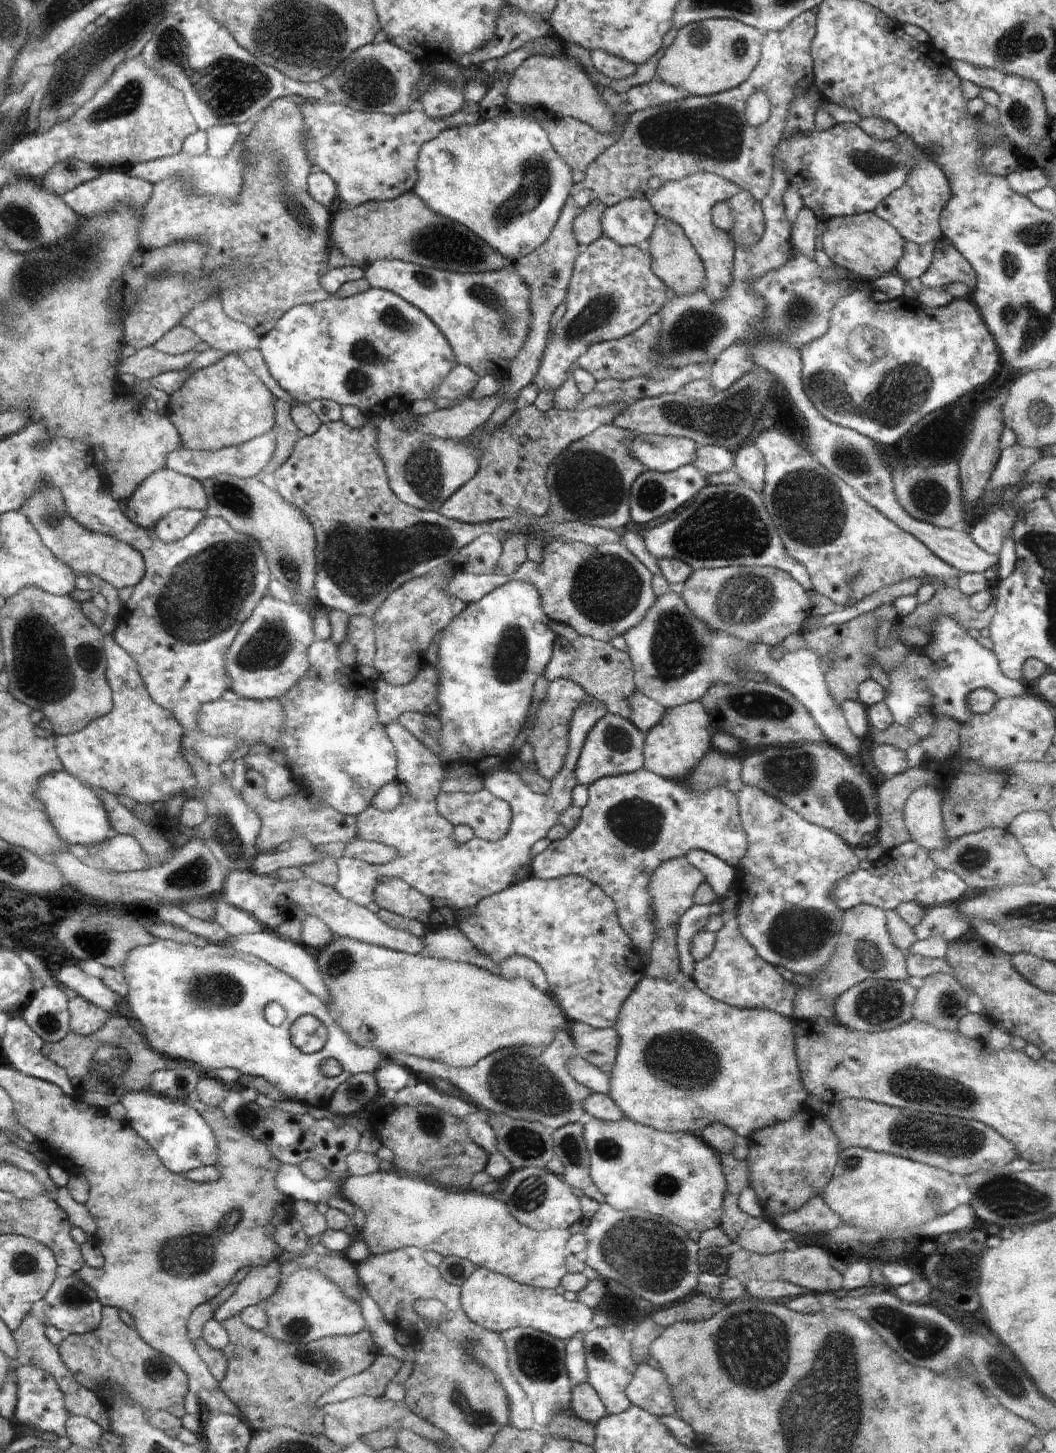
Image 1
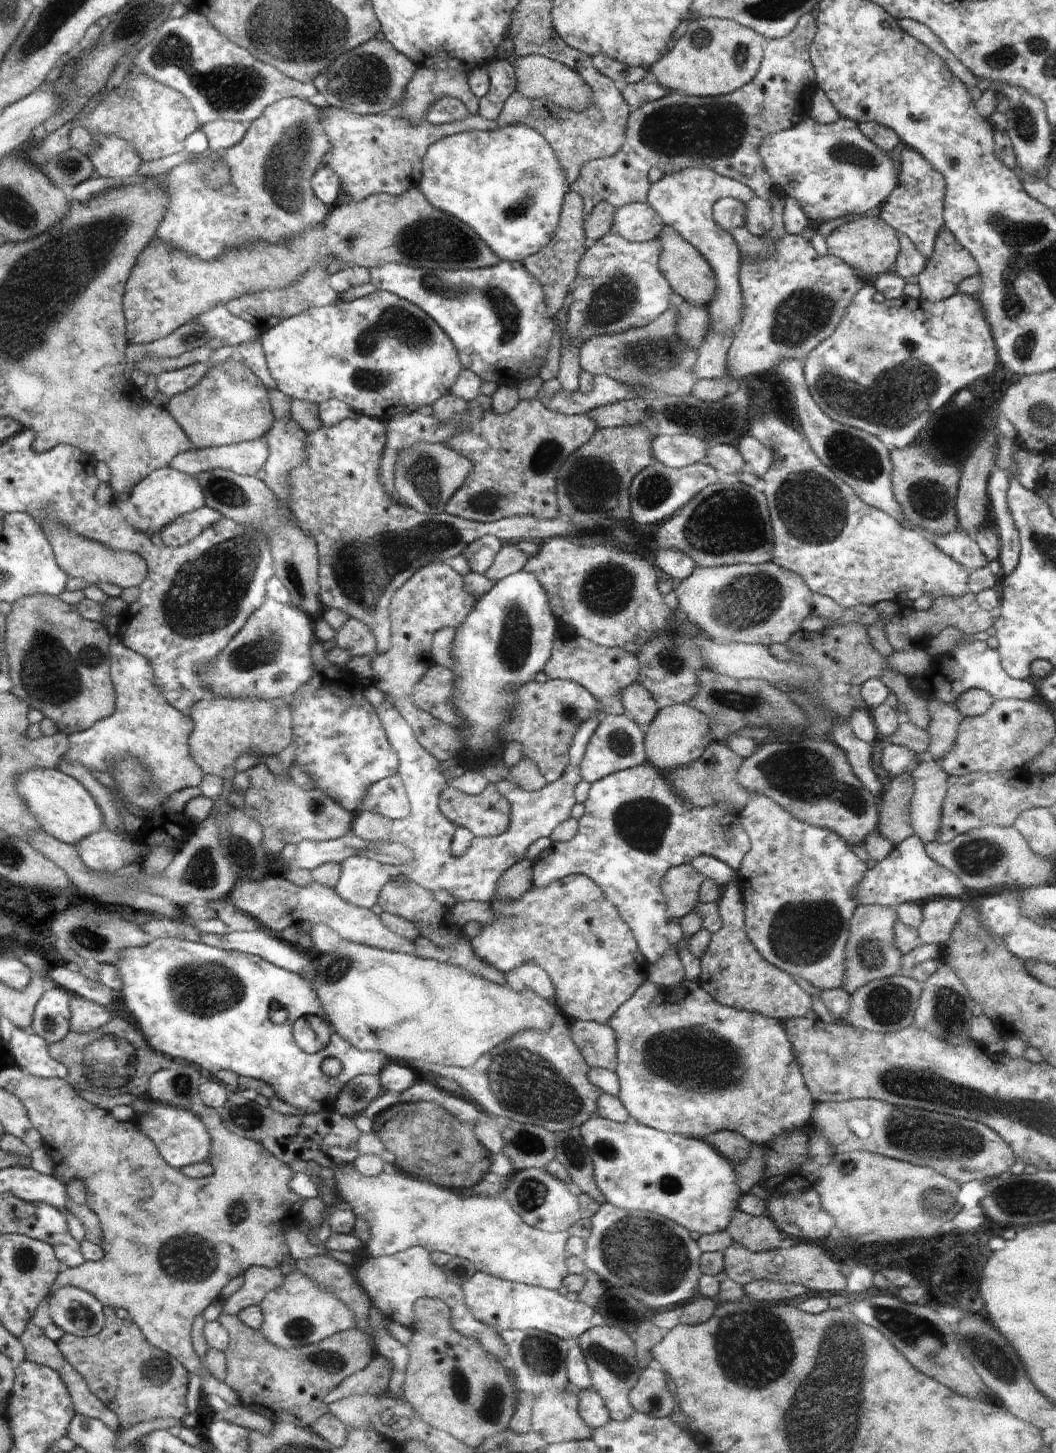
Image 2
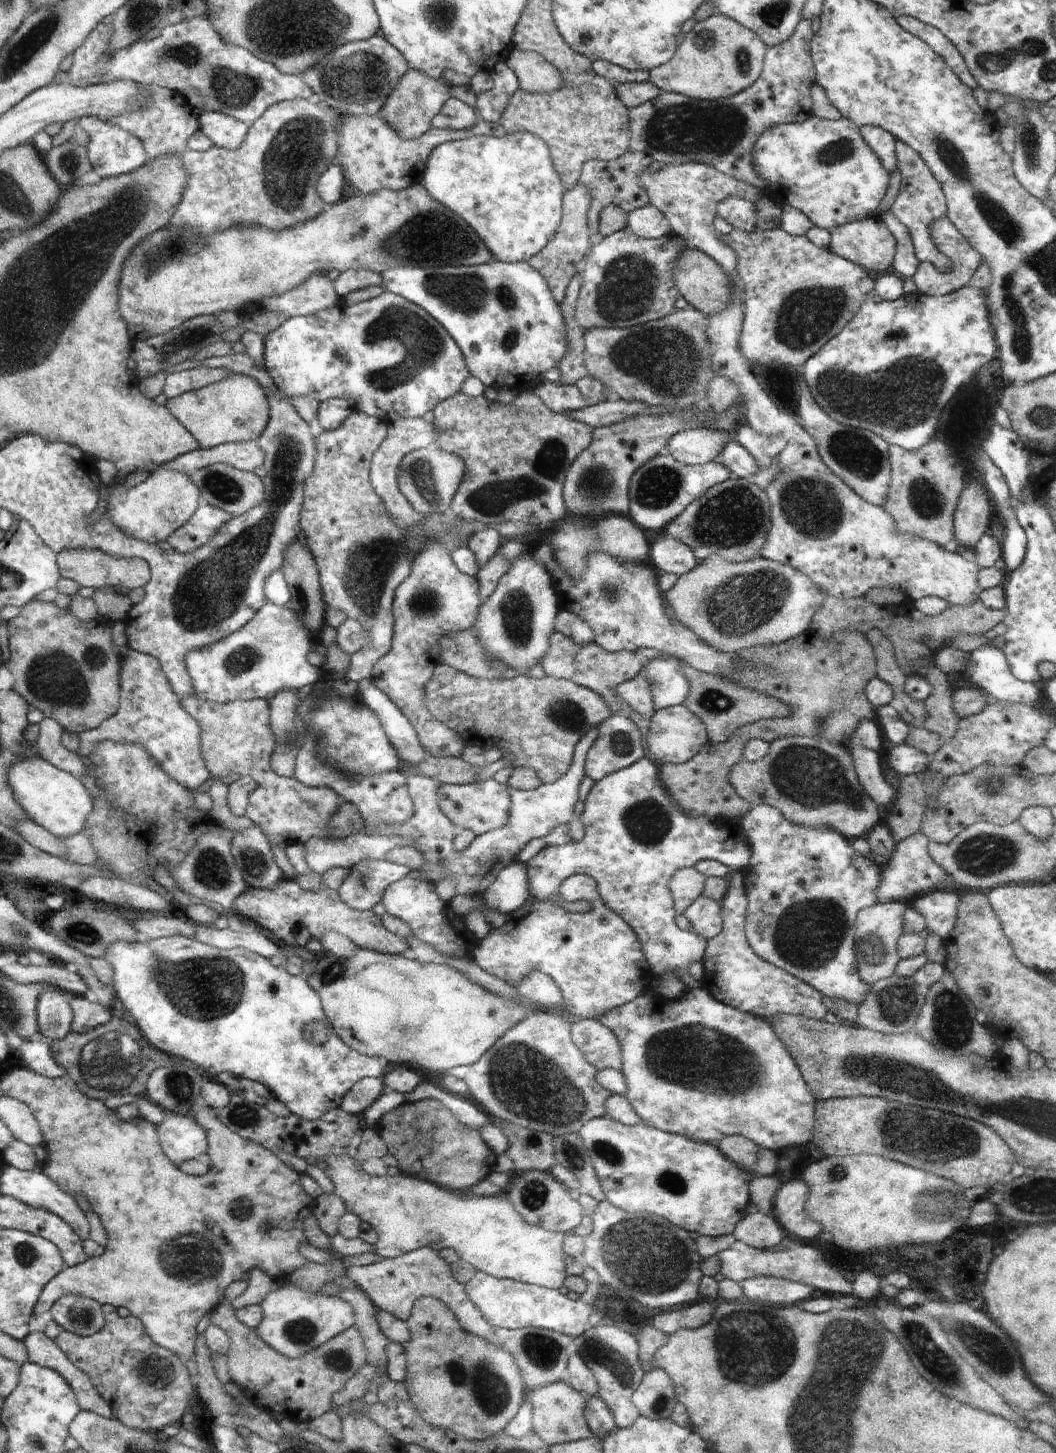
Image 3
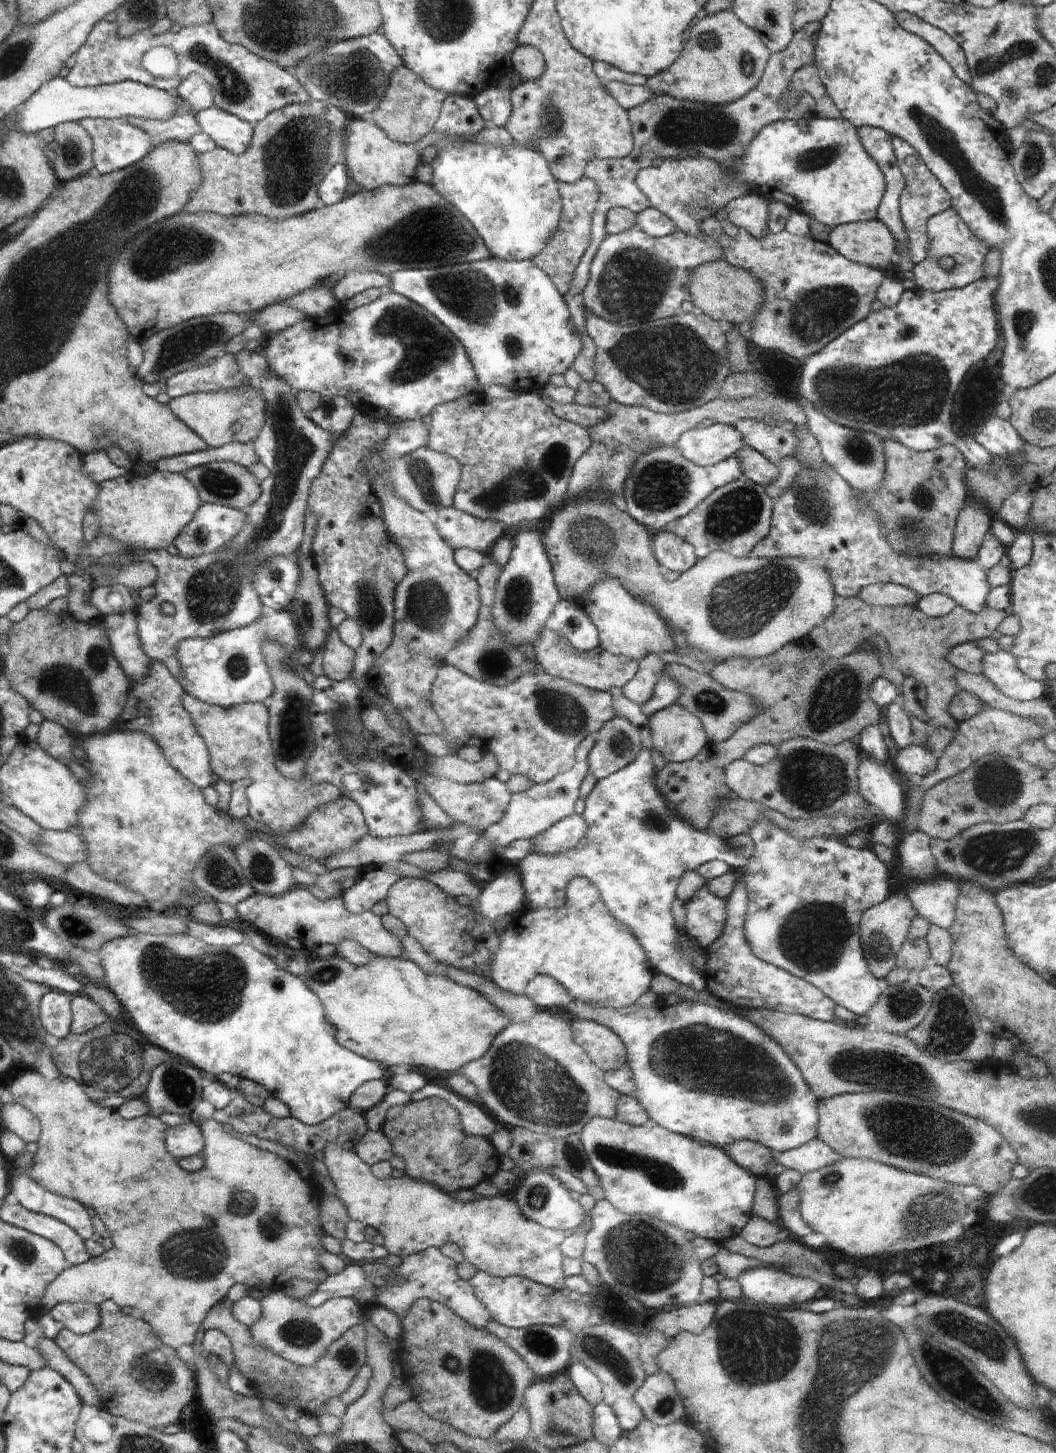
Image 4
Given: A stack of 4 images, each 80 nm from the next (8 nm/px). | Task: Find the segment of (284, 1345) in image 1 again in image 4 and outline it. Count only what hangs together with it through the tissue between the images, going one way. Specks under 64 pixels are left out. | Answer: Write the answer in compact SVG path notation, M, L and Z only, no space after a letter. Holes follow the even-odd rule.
M225 1299L216 1305L208 1314L201 1330L206 1331L213 1328L220 1330L230 1340L235 1368L250 1382L250 1386L258 1394L261 1392L262 1384L260 1382L264 1382L264 1380L276 1382L285 1389L292 1388L294 1398L298 1400L298 1410L303 1414L320 1415L328 1401L351 1389L352 1382L358 1376L359 1370L367 1365L367 1330L361 1323L348 1330L343 1337L332 1342L324 1357L313 1366L298 1366L298 1364L288 1362L287 1359L274 1354L267 1347L260 1346L260 1342L256 1342L251 1330L244 1327L235 1318L232 1300Z

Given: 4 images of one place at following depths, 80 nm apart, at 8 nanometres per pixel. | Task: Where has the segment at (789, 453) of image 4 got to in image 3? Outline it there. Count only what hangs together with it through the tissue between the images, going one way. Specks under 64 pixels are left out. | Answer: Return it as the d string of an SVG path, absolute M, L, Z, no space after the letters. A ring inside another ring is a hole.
M742 423L734 434L734 440L750 452L759 465L768 466L787 448L787 440L782 435L765 435L755 431L748 423Z

